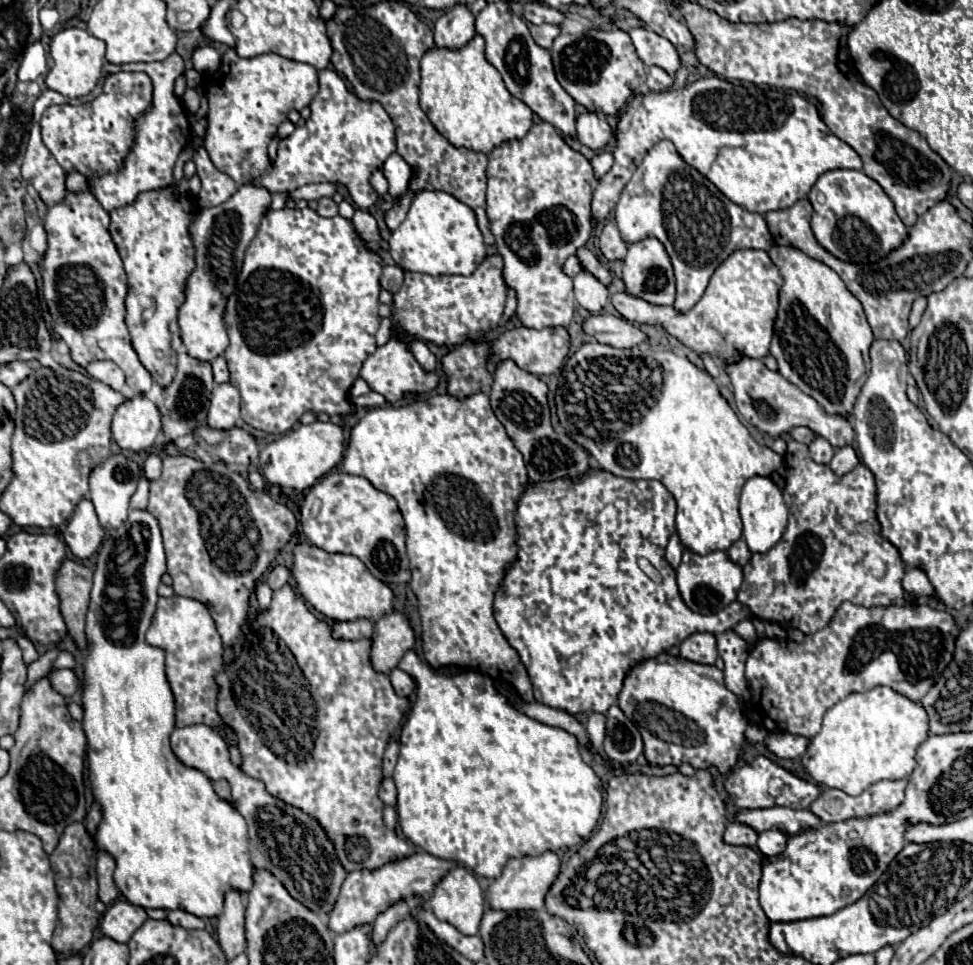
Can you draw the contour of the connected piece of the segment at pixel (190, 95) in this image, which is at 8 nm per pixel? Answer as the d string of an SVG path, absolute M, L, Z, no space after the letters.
M187 88L183 95L182 103L187 112L193 114L200 107L200 96L195 89Z

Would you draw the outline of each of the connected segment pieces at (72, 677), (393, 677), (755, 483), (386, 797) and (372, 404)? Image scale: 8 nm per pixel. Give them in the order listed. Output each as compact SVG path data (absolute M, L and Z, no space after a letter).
M66 668L64 670L54 670L50 680L52 680L52 686L64 696L72 696L80 688L80 682L78 682L76 674L72 670L66 670Z
M396 668L396 670L392 670L390 672L390 682L392 682L392 686L394 686L394 692L398 694L398 696L410 696L412 694L412 690L414 690L414 684L410 682L410 676L406 674L406 672L402 672L400 668Z
M754 476L742 488L740 516L742 516L742 522L744 522L744 540L750 548L750 552L752 554L766 554L774 544L778 544L782 534L786 532L790 512L784 504L780 488L770 478Z
M382 778L380 782L380 788L378 788L378 796L384 804L390 804L390 806L396 806L396 786L392 782L392 778Z
M368 392L364 396L356 396L356 398L350 398L354 408L376 408L376 406L386 406L386 400L376 394L376 392Z

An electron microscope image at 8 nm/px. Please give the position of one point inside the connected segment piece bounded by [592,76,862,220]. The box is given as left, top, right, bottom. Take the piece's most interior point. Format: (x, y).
(764, 148)

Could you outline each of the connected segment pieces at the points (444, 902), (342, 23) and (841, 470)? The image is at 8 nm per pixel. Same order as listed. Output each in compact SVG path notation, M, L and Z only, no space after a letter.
M464 866L446 874L446 878L434 888L428 904L438 918L456 926L462 934L478 934L484 914L484 892L476 876Z
M380 2L370 8L338 8L336 16L326 22L328 38L334 54L332 64L360 98L376 100L384 106L396 126L398 154L414 168L410 180L412 192L444 190L468 204L478 220L478 228L486 244L494 244L494 236L486 218L486 154L466 148L454 148L428 120L418 104L420 60L434 48L430 28L420 22L412 10L400 2Z
M844 446L844 448L836 450L836 454L834 454L834 458L832 458L832 462L828 466L834 470L834 474L844 476L844 474L852 472L858 466L858 462L860 460L858 460L854 448L852 446Z

